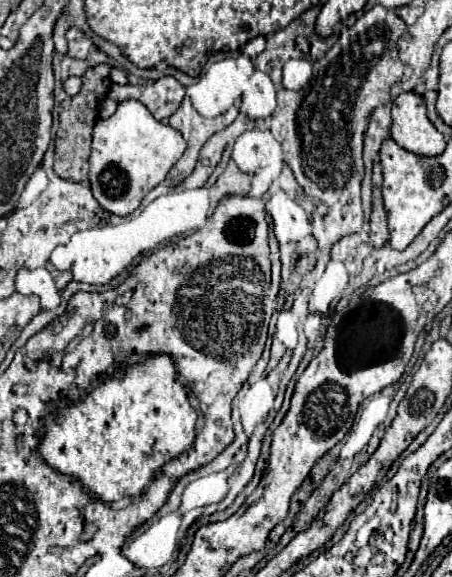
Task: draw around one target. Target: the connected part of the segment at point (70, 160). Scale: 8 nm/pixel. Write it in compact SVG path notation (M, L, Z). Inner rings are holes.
M99 64L95 68L89 68L81 80L83 86L79 94L69 96L61 102L61 114L59 114L59 130L55 136L55 174L69 182L83 182L89 176L89 150L91 150L91 130L95 122L99 120L99 106L107 98L111 90L111 66Z

